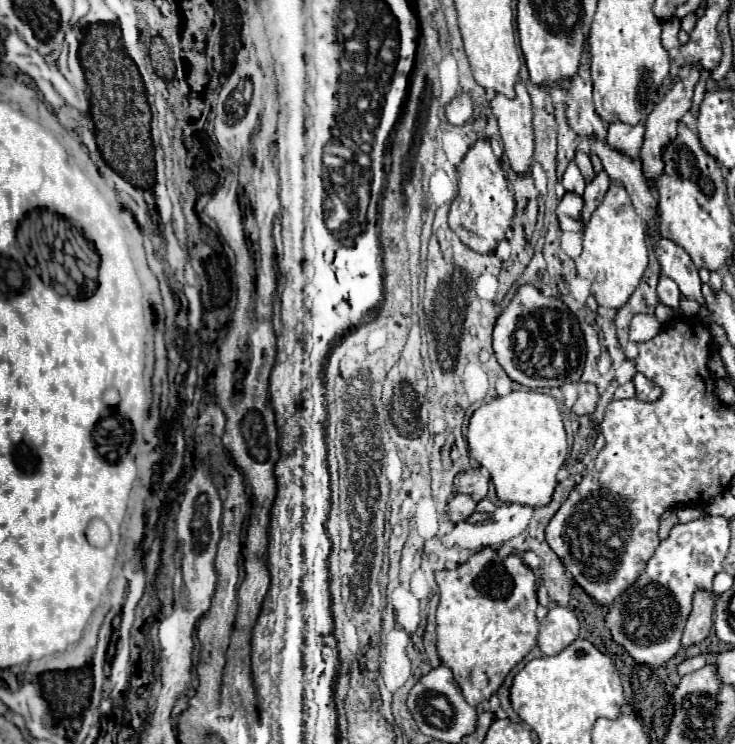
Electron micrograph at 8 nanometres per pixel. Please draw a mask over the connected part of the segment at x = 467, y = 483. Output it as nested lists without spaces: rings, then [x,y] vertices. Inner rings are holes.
[[[470,469],[454,477],[454,489],[470,495],[474,501],[482,501],[488,493],[488,477],[482,469]]]

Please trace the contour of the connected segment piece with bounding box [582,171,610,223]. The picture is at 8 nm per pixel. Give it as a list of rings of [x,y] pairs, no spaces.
[[[600,171],[590,183],[586,183],[586,191],[584,191],[584,195],[582,195],[582,199],[584,199],[582,221],[584,221],[584,223],[590,221],[592,211],[602,203],[608,187],[610,187],[610,177],[608,177],[604,171]]]

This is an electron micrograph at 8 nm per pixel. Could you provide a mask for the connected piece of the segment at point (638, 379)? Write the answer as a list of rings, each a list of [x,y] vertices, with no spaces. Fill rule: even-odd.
[[[636,373],[632,383],[636,387],[636,399],[638,401],[654,401],[654,399],[658,399],[658,395],[660,395],[658,387],[654,387],[654,383],[650,383],[650,379],[646,379],[642,373]]]

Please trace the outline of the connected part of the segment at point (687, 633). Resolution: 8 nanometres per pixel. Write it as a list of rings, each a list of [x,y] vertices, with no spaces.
[[[698,589],[694,593],[692,611],[688,615],[684,633],[682,633],[682,645],[696,645],[704,641],[712,629],[712,611],[714,611],[716,595],[706,589]]]

